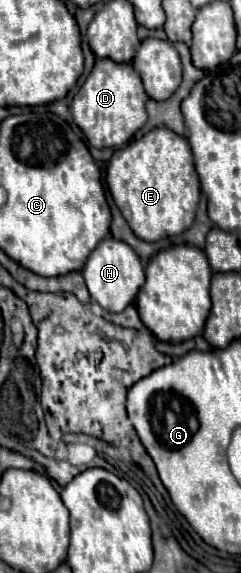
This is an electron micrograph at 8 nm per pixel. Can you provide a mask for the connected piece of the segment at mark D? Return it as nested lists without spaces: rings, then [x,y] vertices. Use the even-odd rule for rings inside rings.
[[[104,58],[96,60],[90,76],[74,96],[70,112],[94,148],[118,148],[128,144],[130,138],[144,126],[148,118],[146,100],[148,98],[138,72],[130,64],[116,64]]]

